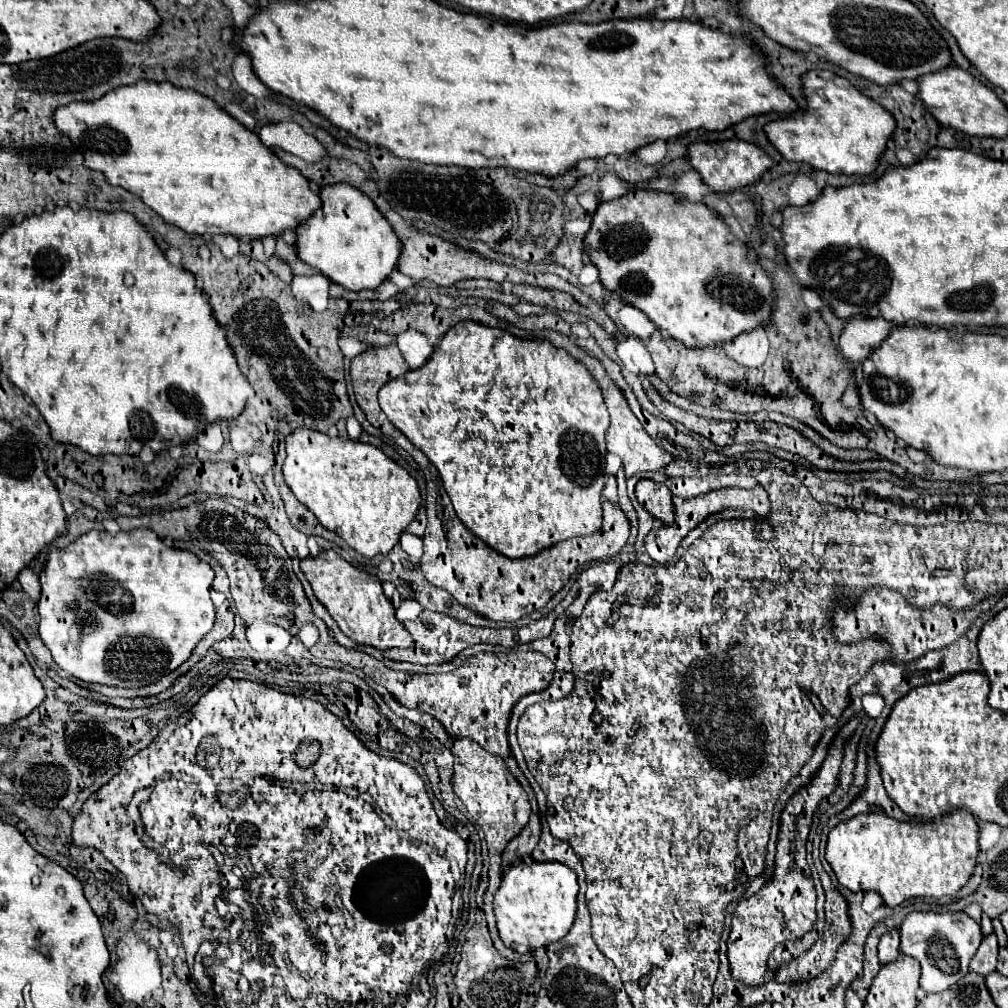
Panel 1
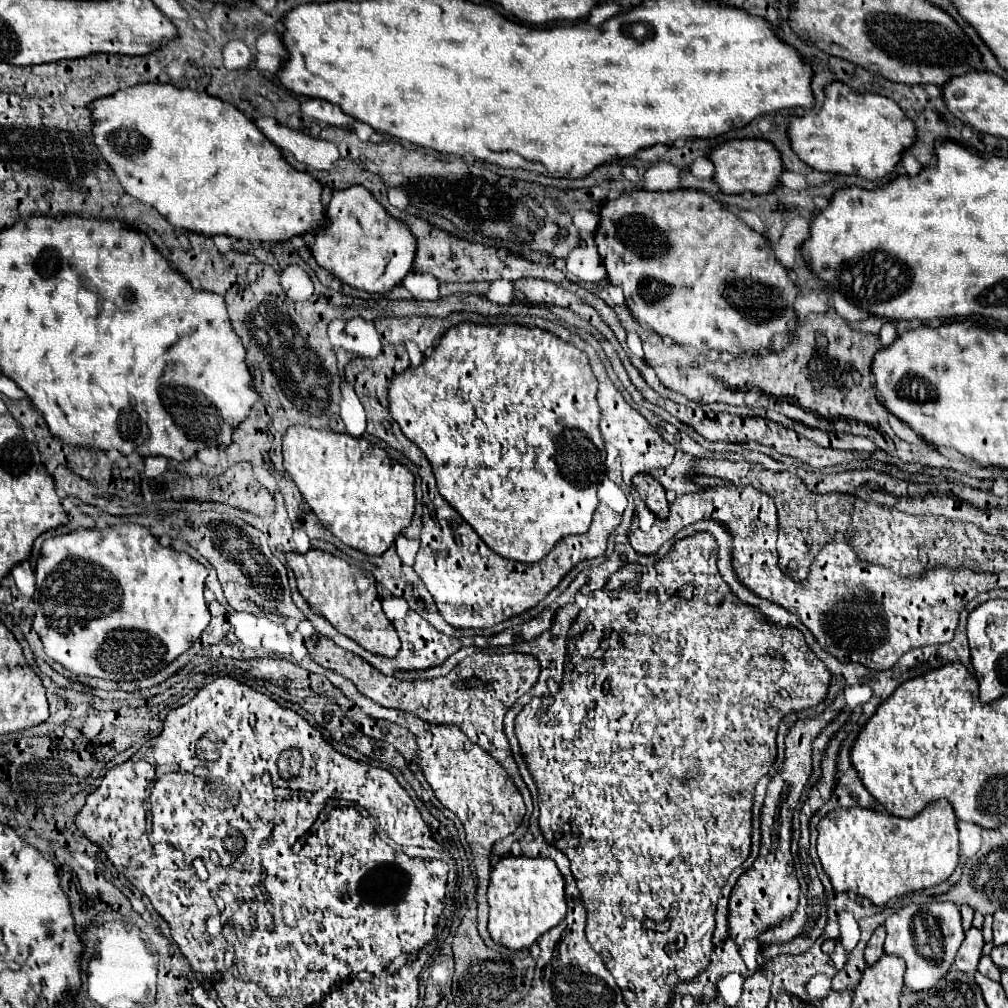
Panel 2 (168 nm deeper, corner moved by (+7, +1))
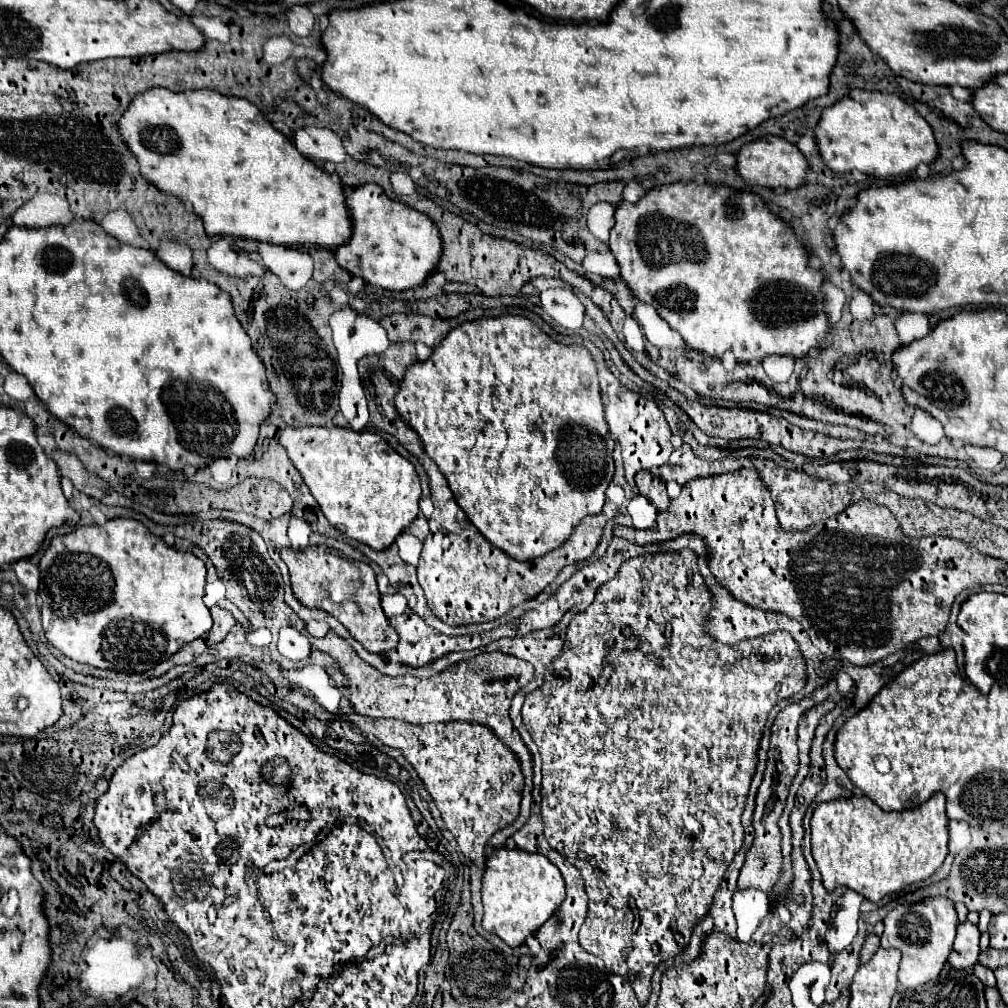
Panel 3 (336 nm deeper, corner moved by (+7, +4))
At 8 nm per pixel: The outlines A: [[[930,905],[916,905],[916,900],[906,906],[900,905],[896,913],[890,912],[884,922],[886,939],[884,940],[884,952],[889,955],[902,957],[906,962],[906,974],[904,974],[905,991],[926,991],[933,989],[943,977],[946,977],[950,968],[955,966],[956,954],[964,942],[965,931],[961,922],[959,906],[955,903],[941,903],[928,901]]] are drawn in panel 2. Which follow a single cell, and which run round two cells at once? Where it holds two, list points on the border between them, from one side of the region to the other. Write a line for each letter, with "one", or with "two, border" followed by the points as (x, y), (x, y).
A: one

